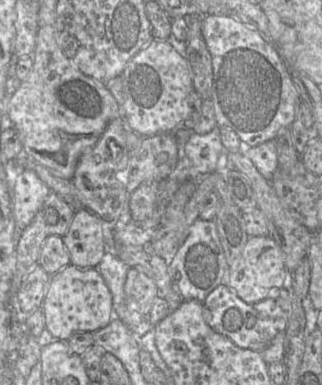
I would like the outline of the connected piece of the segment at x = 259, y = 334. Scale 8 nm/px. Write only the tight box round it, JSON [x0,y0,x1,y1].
[202,282,292,351]

